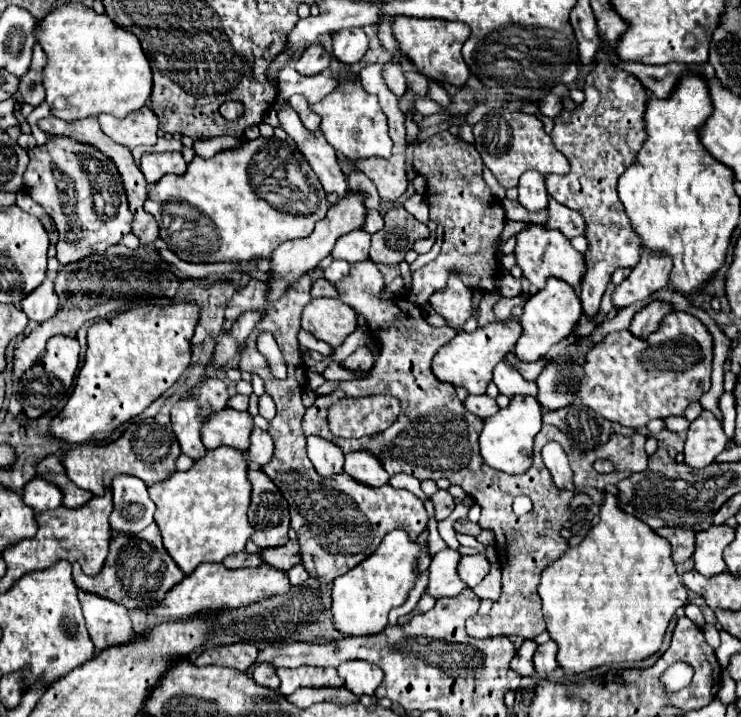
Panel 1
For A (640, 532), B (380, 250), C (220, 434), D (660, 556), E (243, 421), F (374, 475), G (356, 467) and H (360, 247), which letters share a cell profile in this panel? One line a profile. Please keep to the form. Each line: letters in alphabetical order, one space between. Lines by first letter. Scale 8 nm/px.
A D
B
C E
F G
H

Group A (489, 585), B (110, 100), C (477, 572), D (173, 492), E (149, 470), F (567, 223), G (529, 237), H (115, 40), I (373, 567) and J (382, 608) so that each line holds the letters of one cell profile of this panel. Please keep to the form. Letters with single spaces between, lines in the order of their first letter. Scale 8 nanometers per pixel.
A
B H
C
D
E
F
G
I J

